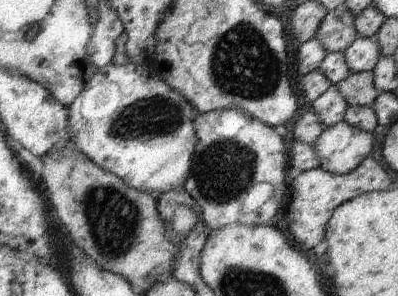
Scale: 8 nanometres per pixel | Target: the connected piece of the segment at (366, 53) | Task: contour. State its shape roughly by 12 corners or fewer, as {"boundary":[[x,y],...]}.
{"boundary":[[357,37],[343,52],[352,72],[373,71],[381,51]]}

